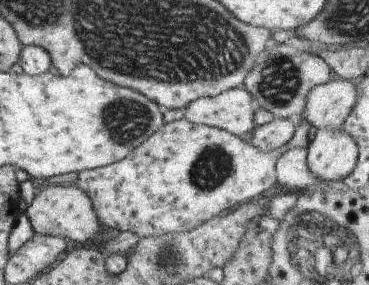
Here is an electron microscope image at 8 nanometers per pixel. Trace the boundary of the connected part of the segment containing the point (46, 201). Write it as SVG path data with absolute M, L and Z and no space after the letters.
M74 184L71 186L52 185L34 194L34 199L25 208L25 216L29 219L31 228L35 233L61 237L71 246L90 244L91 236L97 236L100 222L92 209L89 197Z

